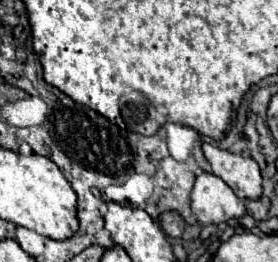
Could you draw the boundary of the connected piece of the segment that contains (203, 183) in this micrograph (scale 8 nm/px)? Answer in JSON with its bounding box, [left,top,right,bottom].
[192,174,248,226]

